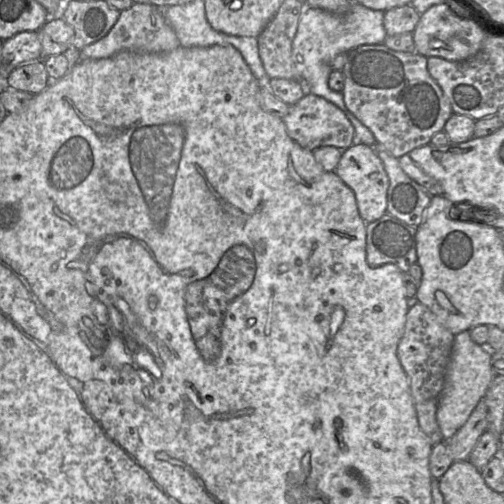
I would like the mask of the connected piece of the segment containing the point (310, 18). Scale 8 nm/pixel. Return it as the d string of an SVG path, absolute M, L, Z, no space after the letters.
M352 2L345 12L329 12L320 8L306 7L292 42L292 59L300 72L301 84L308 93L321 96L343 111L355 129L353 144L365 144L376 149L373 133L345 105L342 92L329 88L328 79L332 72L330 62L338 54L348 53L361 45L383 44L387 36L383 25L385 12L372 10Z

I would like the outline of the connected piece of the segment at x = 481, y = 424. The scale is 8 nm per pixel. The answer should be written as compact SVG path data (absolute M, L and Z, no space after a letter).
M482 399L466 423L450 438L443 440L454 461L467 460L480 436L488 427L488 408Z

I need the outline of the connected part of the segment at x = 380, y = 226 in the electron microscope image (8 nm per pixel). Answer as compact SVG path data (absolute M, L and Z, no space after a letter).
M386 213L380 219L366 224L366 259L371 267L395 264L402 273L408 273L411 266L417 263L416 230L398 218Z

